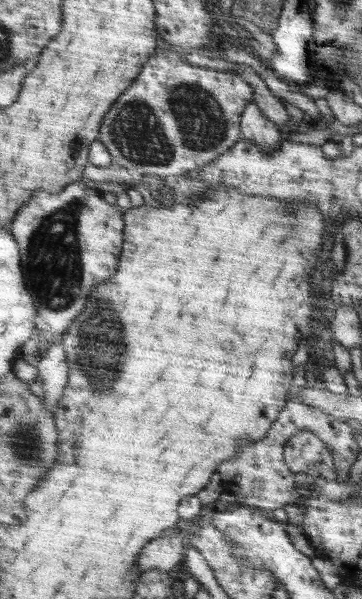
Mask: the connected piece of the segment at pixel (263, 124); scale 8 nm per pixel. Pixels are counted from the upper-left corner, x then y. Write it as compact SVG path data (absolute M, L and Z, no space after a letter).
M251 103L245 109L241 126L244 140L252 142L263 154L270 155L271 152L276 152L285 141L277 126L265 118L255 103Z

